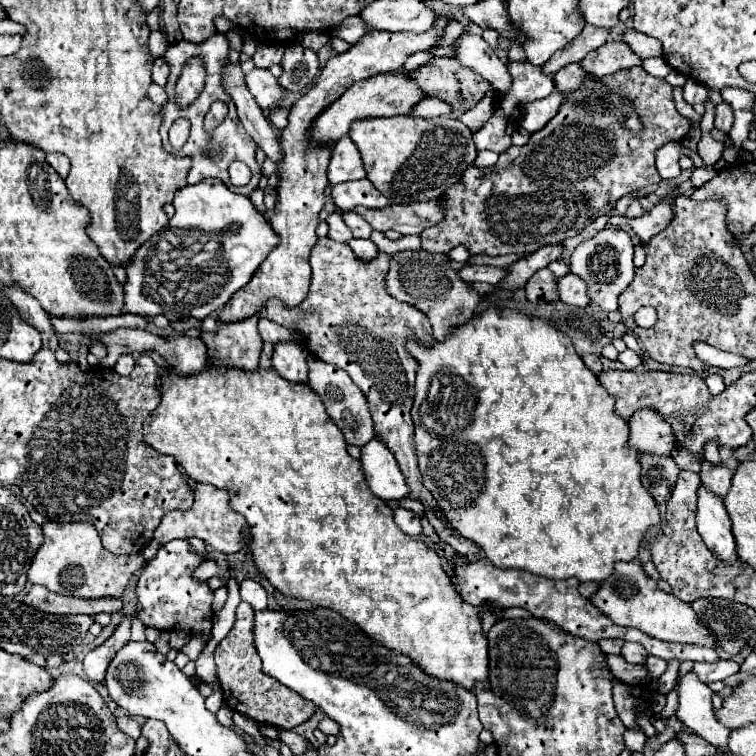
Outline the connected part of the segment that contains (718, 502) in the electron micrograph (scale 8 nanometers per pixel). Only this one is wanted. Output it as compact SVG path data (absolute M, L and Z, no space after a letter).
M700 487L698 493L698 511L696 511L698 531L706 543L706 547L724 561L726 565L734 565L740 561L736 553L736 539L732 535L732 523L724 509L724 503L718 495Z

